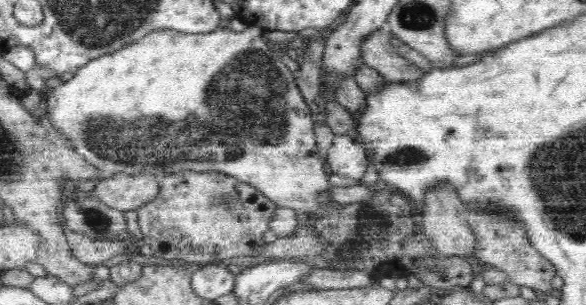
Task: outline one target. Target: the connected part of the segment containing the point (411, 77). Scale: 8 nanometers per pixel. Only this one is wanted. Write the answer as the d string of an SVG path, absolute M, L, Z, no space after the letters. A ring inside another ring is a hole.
M379 29L367 35L360 45L367 66L377 70L385 79L396 83L415 83L425 77L424 71L399 56L391 45L391 33Z

